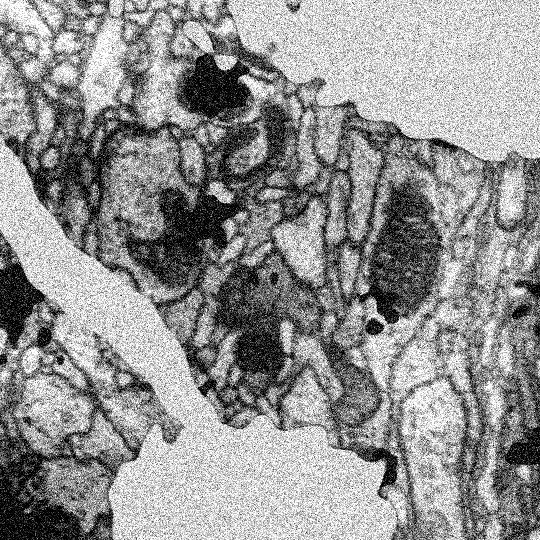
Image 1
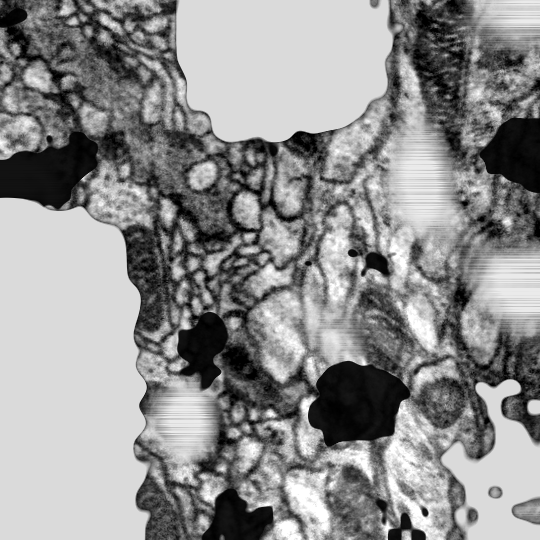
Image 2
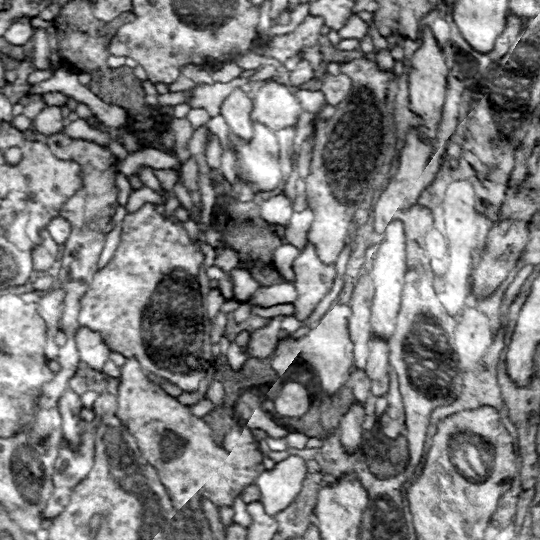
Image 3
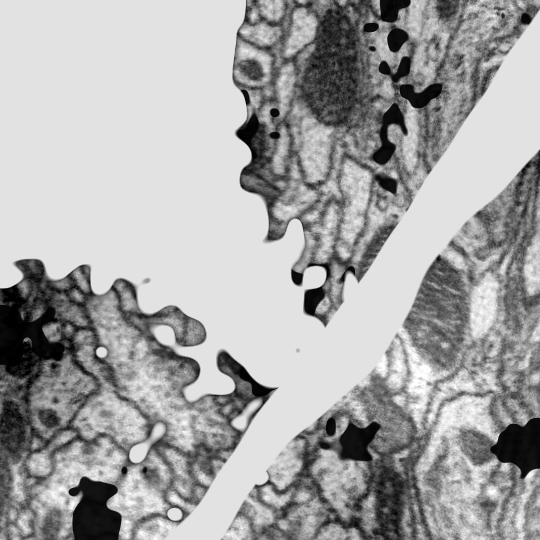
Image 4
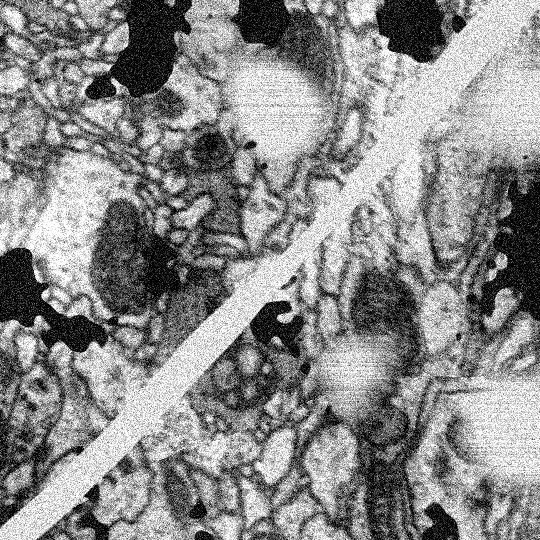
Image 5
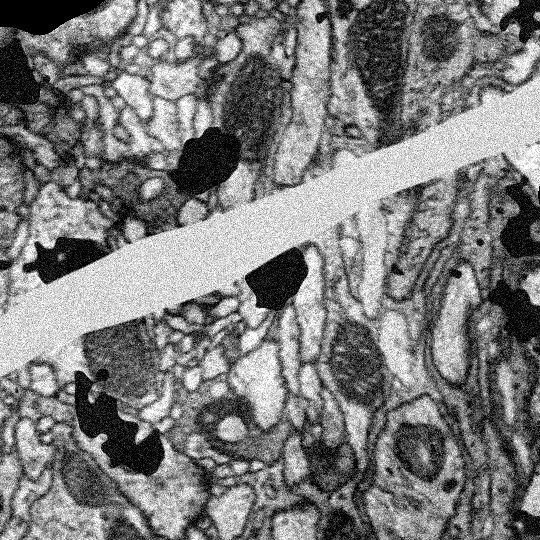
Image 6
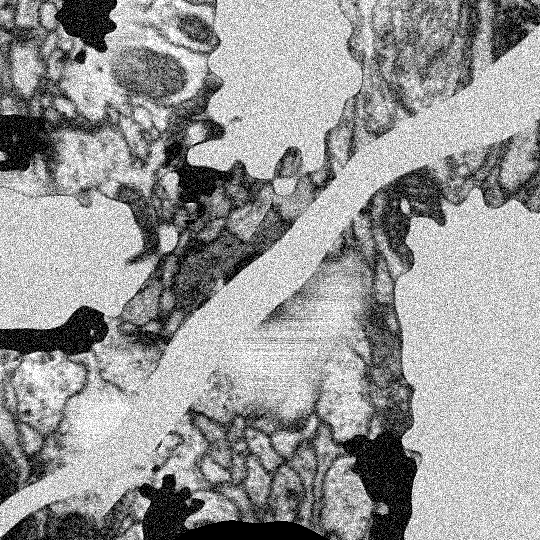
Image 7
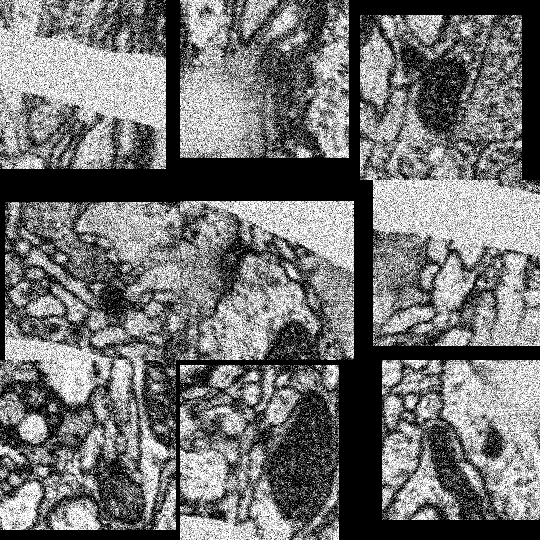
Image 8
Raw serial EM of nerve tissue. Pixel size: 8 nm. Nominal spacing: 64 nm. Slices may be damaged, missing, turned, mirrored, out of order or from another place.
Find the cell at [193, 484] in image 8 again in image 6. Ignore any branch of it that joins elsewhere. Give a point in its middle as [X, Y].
[164, 125]

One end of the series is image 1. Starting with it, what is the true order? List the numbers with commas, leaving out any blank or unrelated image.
1, 7, 4, 5, 8, 3, 6, 2

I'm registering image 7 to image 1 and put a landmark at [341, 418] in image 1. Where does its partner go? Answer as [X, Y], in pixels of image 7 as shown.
[370, 378]

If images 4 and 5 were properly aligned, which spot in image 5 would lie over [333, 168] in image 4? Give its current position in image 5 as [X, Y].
[297, 172]

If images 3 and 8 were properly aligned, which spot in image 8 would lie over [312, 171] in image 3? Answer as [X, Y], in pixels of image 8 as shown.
[259, 485]

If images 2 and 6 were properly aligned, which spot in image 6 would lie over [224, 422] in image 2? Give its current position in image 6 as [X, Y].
[212, 479]

